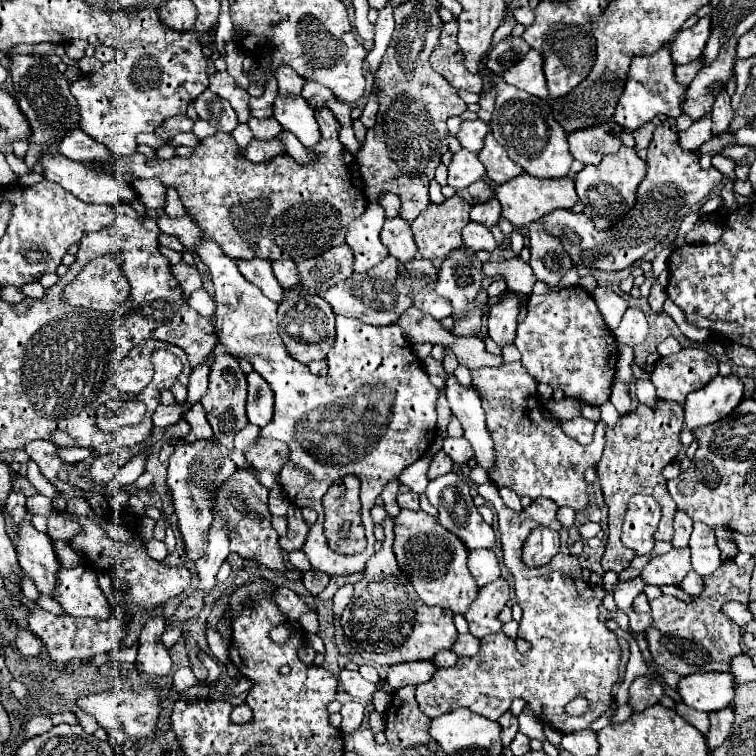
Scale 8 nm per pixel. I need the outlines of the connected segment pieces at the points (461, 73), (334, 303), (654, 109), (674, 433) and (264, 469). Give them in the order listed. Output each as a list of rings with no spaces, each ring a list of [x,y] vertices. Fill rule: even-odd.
[[[456,21],[444,23],[440,41],[430,55],[430,63],[432,63],[432,69],[442,77],[446,77],[452,87],[474,91],[474,93],[482,91],[480,75],[472,75],[464,71],[462,53],[458,51],[458,45],[456,45]]]
[[[386,257],[380,265],[372,267],[368,273],[352,273],[348,279],[320,291],[318,295],[330,303],[336,315],[354,317],[370,325],[392,325],[404,311],[412,307],[412,299],[396,293],[396,287],[394,287],[396,275],[398,275],[398,259]]]
[[[666,47],[660,49],[658,53],[654,53],[652,57],[636,57],[636,59],[632,59],[624,93],[616,105],[614,121],[618,125],[624,125],[626,131],[636,131],[638,127],[646,125],[648,121],[652,121],[658,115],[676,119],[682,115],[680,103],[682,103],[684,95],[686,95],[686,87],[682,87],[674,77],[674,63],[672,63],[670,51]]]
[[[660,401],[656,409],[650,409],[646,405],[638,405],[632,413],[620,417],[612,429],[606,431],[606,447],[602,453],[602,459],[596,465],[600,489],[604,495],[604,503],[608,507],[608,543],[602,557],[604,571],[612,569],[616,573],[622,573],[630,567],[630,561],[634,555],[630,549],[626,549],[620,541],[620,527],[626,513],[628,497],[634,493],[648,493],[656,497],[661,506],[661,521],[655,532],[655,541],[672,541],[672,521],[676,513],[676,503],[672,501],[670,493],[666,491],[666,479],[660,475],[660,469],[672,459],[678,457],[682,451],[680,445],[680,429],[684,425],[684,409],[682,405],[676,405],[674,401]]]
[[[258,437],[256,445],[248,447],[244,451],[246,461],[258,471],[260,475],[260,483],[268,489],[278,485],[278,475],[280,469],[288,463],[290,455],[288,455],[288,445],[284,445],[282,441],[276,439],[264,439]]]

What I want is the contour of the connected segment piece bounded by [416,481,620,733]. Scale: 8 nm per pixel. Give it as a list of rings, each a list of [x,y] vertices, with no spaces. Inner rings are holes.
[[[492,481],[480,485],[478,493],[494,505],[498,515],[504,563],[512,571],[514,593],[524,611],[516,637],[528,641],[530,651],[520,653],[514,639],[506,637],[502,631],[492,637],[484,637],[476,657],[458,659],[454,667],[438,669],[430,681],[416,687],[418,707],[430,719],[466,707],[490,721],[496,721],[508,711],[514,699],[522,699],[524,709],[562,733],[588,729],[592,721],[598,719],[612,703],[612,685],[620,677],[620,643],[616,633],[608,629],[604,621],[598,621],[598,607],[602,605],[606,591],[604,587],[592,587],[586,583],[582,579],[578,559],[568,555],[568,531],[556,517],[560,509],[556,501],[538,497],[530,507],[512,511],[504,505]],[[538,525],[556,529],[560,533],[562,547],[548,565],[528,569],[520,559],[522,543]],[[576,697],[590,701],[590,711],[580,717],[572,717],[564,709]]]

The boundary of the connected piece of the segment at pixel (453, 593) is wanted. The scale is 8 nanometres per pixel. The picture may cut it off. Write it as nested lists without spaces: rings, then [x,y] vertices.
[[[400,509],[394,519],[394,553],[400,569],[412,581],[416,593],[426,605],[438,605],[454,613],[466,613],[478,595],[478,585],[466,567],[466,549],[444,529],[436,517],[424,511]]]

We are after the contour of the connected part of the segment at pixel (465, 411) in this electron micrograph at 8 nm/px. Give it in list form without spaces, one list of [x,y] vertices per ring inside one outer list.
[[[446,373],[446,399],[452,413],[464,427],[464,437],[470,441],[476,453],[476,463],[484,469],[492,467],[492,439],[488,437],[484,411],[480,397],[472,385],[464,387],[458,383],[456,375]]]

